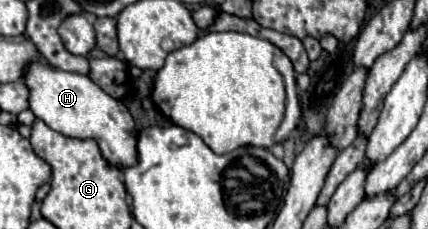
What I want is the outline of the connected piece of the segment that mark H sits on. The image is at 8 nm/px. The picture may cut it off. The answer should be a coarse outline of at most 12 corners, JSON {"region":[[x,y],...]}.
{"region":[[34,61],[32,113],[102,157],[138,163],[138,131],[122,101],[90,77]]}

